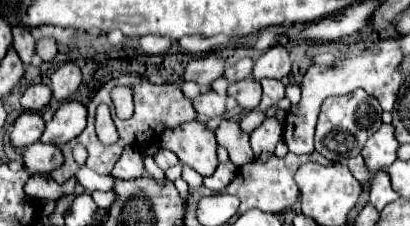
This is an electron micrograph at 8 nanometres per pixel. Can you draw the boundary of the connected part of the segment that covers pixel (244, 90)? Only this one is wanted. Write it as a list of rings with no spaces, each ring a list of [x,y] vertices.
[[[252,77],[240,81],[240,83],[232,83],[228,87],[228,95],[236,99],[236,103],[246,109],[246,111],[252,111],[258,107],[260,103],[260,97],[262,97],[262,87],[258,81],[254,81]]]

